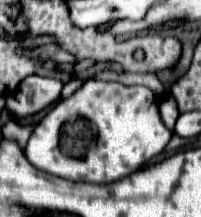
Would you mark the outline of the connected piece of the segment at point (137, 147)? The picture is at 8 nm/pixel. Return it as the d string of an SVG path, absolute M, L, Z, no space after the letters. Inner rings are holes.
M86 80L78 92L60 100L34 128L24 154L30 164L48 174L110 184L146 166L170 142L172 132L164 126L154 92L146 86ZM66 130L66 140L62 140Z

